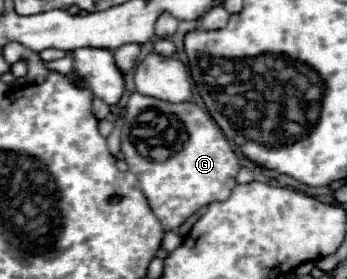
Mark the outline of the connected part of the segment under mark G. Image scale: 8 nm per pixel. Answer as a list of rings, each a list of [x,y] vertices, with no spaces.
[[[133,93],[127,101],[127,115],[123,121],[123,133],[121,133],[123,145],[121,153],[129,167],[129,171],[139,179],[139,187],[145,193],[153,213],[161,221],[161,225],[167,231],[179,229],[195,211],[201,207],[225,201],[235,183],[235,177],[239,173],[239,159],[233,153],[231,145],[227,143],[223,131],[213,121],[213,117],[201,109],[197,103],[165,103],[155,97],[143,97],[141,93]]]

